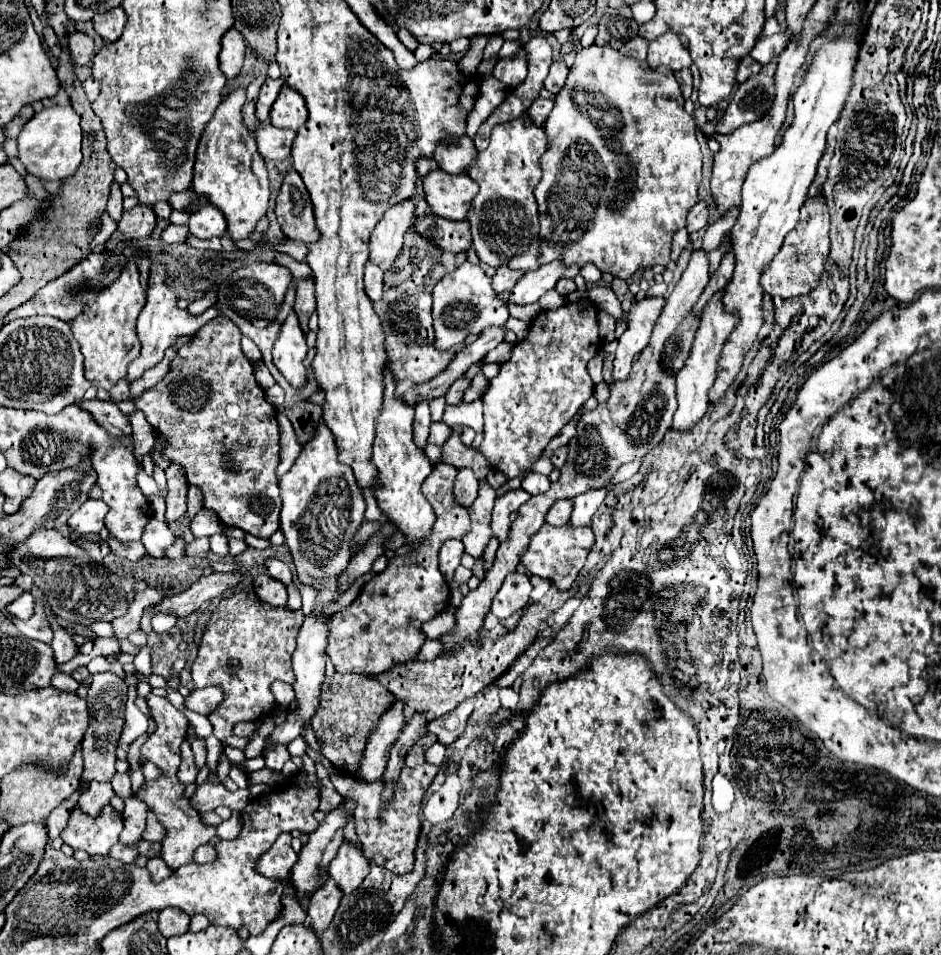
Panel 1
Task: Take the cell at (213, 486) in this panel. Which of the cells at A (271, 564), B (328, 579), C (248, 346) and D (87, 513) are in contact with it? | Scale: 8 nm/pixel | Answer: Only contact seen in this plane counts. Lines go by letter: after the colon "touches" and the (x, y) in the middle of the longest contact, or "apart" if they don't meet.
A: apart
B: touches (281, 502)
C: touches (243, 350)
D: apart

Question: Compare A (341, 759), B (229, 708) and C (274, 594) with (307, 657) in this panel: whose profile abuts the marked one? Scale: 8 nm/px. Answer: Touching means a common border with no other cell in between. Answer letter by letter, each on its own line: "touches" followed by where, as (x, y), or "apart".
A: touches (318, 700)
B: touches (294, 651)
C: apart

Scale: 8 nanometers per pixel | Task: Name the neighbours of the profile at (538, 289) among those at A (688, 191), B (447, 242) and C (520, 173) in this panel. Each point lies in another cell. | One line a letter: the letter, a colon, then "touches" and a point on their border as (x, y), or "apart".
A: touches (561, 262)
B: apart
C: touches (532, 270)

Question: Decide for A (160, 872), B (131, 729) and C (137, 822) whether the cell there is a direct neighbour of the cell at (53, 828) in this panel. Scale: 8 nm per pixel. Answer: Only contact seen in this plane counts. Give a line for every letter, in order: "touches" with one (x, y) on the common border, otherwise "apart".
A: apart
B: apart
C: apart

